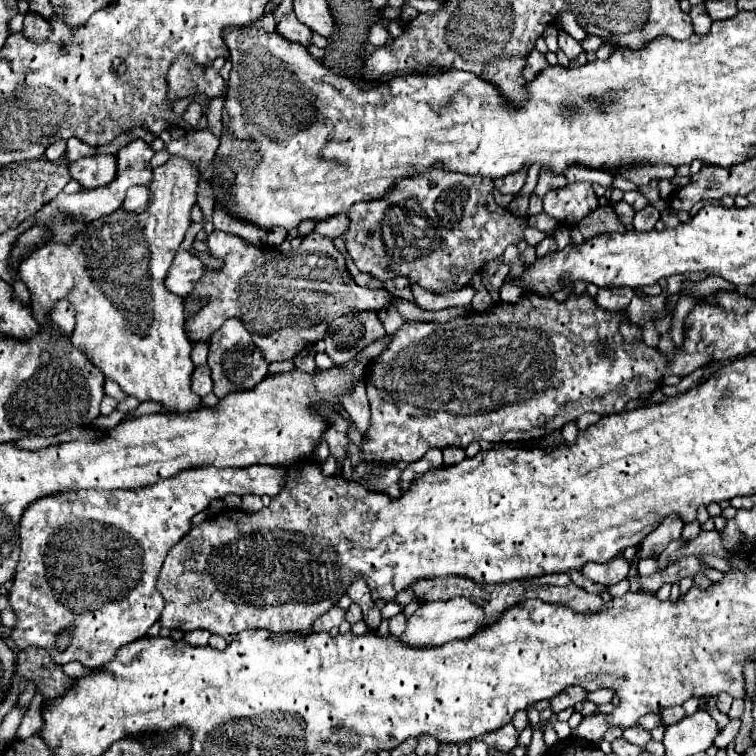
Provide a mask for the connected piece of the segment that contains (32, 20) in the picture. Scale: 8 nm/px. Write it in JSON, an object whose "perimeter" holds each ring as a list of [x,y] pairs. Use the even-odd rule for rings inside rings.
{"perimeter":[[[28,12],[26,18],[24,18],[24,28],[22,28],[22,34],[40,44],[44,40],[48,40],[48,36],[52,34],[52,28],[50,28],[50,22],[44,20],[40,14],[34,14],[34,12]]]}

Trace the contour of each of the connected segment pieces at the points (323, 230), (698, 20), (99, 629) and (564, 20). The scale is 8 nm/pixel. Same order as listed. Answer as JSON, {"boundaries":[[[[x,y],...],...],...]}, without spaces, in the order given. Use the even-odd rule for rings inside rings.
{"boundaries":[[[[337,214],[325,221],[317,222],[314,232],[324,237],[330,237],[333,242],[334,238],[340,236],[340,246],[338,246],[337,249],[340,250],[341,253],[346,252],[346,254],[348,254],[342,234],[347,230],[349,223],[350,221],[346,214]]],[[[704,4],[692,6],[690,18],[692,18],[692,26],[694,26],[694,32],[696,32],[696,34],[708,34],[708,32],[710,32],[712,20],[710,20],[710,16],[708,16]]],[[[208,466],[208,468],[202,468],[202,470],[184,470],[184,474],[178,474],[176,478],[160,480],[156,486],[150,486],[150,488],[144,488],[144,490],[82,490],[82,492],[72,492],[72,494],[54,494],[54,496],[44,498],[42,502],[34,502],[24,512],[22,522],[20,522],[20,540],[22,540],[22,544],[20,544],[20,562],[16,566],[14,586],[8,592],[10,608],[16,614],[16,628],[12,632],[12,640],[16,642],[18,648],[36,646],[36,648],[48,650],[50,656],[58,664],[80,662],[80,664],[84,664],[88,668],[104,666],[108,660],[112,660],[116,656],[116,652],[122,646],[134,642],[134,640],[144,638],[146,632],[148,632],[148,628],[160,618],[160,612],[164,608],[164,598],[156,590],[156,576],[158,576],[158,572],[162,568],[162,562],[164,562],[168,550],[174,544],[178,544],[184,538],[184,534],[188,534],[188,530],[190,530],[190,518],[194,514],[206,510],[212,500],[224,498],[226,494],[238,494],[238,496],[258,494],[258,496],[270,496],[270,498],[274,498],[286,486],[286,474],[288,474],[288,468],[278,468],[278,466],[246,466],[244,470],[216,470],[214,466]],[[66,630],[70,630],[70,634],[72,634],[70,646],[64,652],[58,652],[56,650],[56,638],[58,638],[58,634],[62,634]]],[[[566,12],[566,14],[562,14],[560,18],[558,18],[558,24],[560,24],[560,28],[562,30],[566,30],[572,38],[576,38],[580,44],[584,42],[584,38],[586,38],[586,32],[576,24],[576,18],[574,18],[574,14],[570,14],[570,12]]]]}

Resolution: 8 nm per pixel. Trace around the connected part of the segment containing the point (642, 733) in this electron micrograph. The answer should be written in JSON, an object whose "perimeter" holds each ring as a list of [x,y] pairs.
{"perimeter":[[[634,724],[634,726],[630,726],[630,728],[626,728],[626,730],[624,730],[624,738],[626,738],[630,744],[636,744],[636,746],[644,748],[644,746],[646,746],[646,742],[648,742],[652,736],[650,736],[650,732],[648,732],[648,730],[644,730],[642,726]]]}

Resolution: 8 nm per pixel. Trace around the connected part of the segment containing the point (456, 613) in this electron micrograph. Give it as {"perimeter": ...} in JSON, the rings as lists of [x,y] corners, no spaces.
{"perimeter":[[[450,598],[450,600],[436,600],[436,602],[424,602],[420,604],[420,608],[416,610],[416,614],[412,614],[408,618],[406,624],[406,632],[400,636],[402,642],[412,644],[412,646],[426,646],[426,648],[434,648],[434,646],[442,646],[450,640],[460,640],[460,638],[470,638],[474,636],[478,630],[484,630],[486,626],[498,622],[500,616],[496,616],[492,622],[486,620],[484,610],[478,604],[472,604],[466,598]]]}

